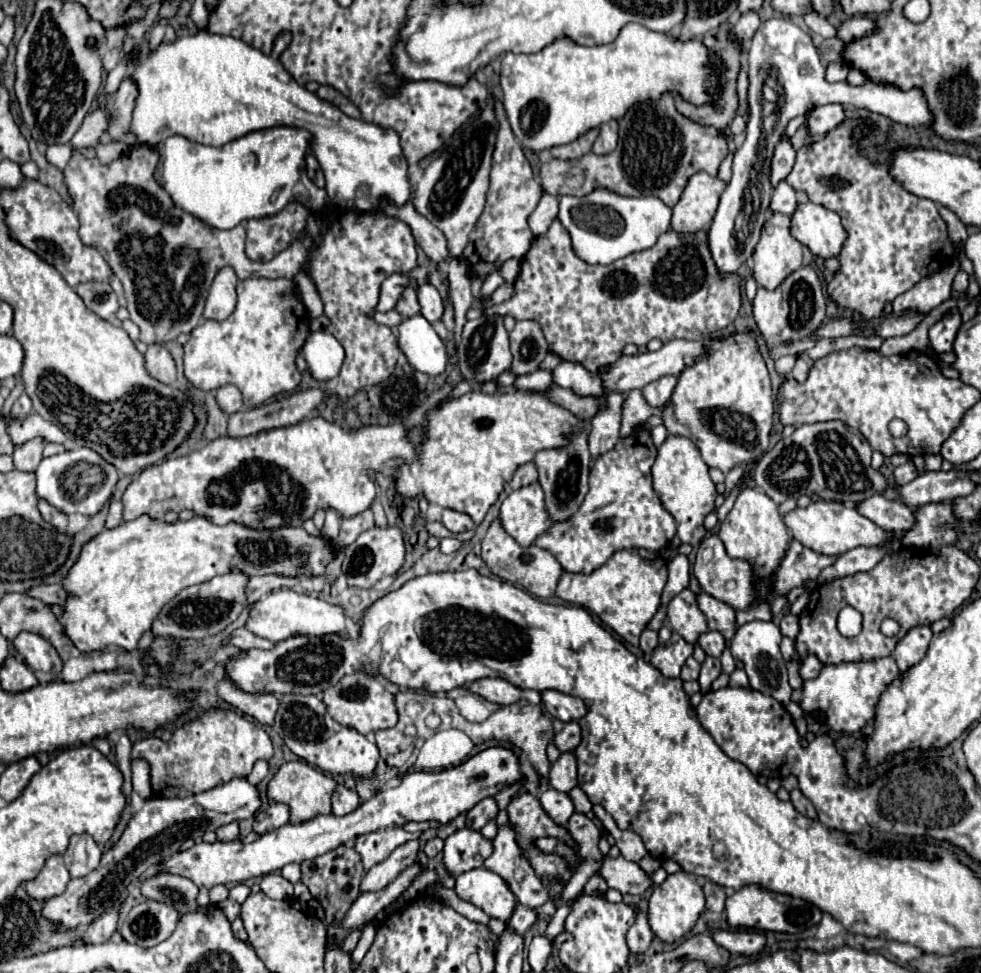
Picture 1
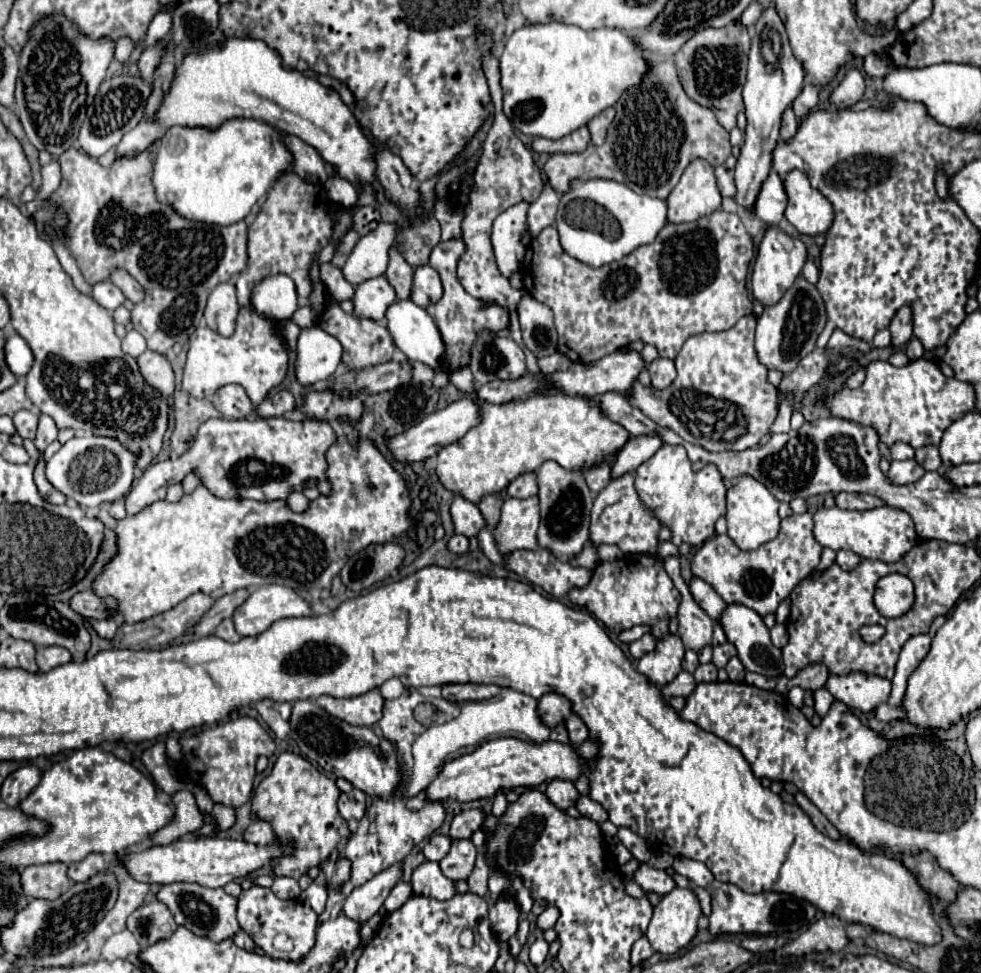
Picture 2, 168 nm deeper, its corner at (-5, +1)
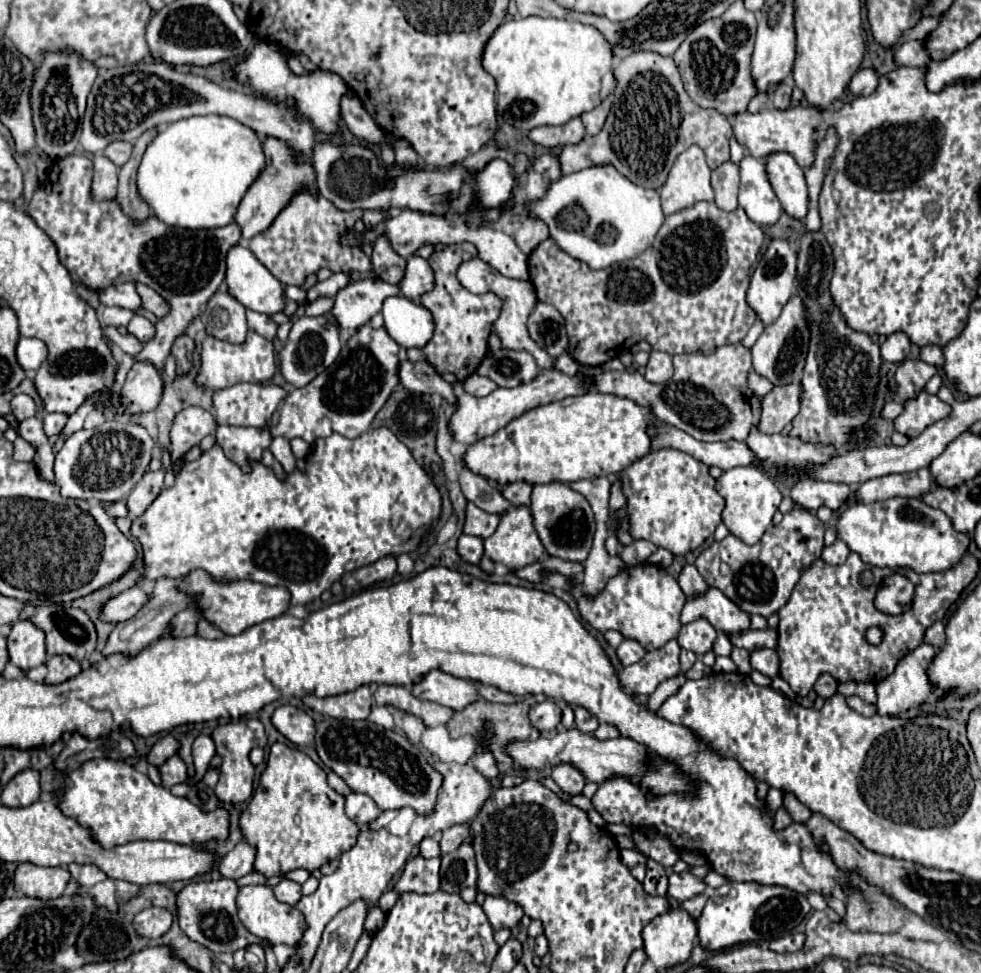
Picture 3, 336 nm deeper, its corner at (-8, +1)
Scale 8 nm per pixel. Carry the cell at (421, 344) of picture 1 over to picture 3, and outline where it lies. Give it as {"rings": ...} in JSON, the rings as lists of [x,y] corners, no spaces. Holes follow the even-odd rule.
{"rings":[[[388,297],[382,305],[384,329],[402,347],[418,347],[432,337],[432,315],[406,297]]]}

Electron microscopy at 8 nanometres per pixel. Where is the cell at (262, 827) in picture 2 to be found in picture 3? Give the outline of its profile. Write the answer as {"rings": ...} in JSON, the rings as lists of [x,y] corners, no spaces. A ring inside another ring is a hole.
{"rings":[[[246,841],[238,843],[230,853],[222,857],[218,863],[218,871],[226,879],[240,879],[248,873],[252,873],[252,863],[254,863],[254,847],[248,845]]]}

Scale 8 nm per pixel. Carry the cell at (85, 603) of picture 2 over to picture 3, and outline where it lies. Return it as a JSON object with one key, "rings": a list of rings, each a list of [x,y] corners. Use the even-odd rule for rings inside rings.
{"rings":[[[132,587],[124,593],[120,593],[118,597],[112,597],[104,609],[102,609],[102,619],[110,621],[110,623],[120,623],[120,621],[128,621],[132,619],[142,607],[144,603],[150,599],[150,591],[138,587]]]}

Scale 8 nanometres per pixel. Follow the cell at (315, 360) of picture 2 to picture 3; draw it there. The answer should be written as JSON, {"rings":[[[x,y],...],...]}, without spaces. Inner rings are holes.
{"rings":[[[304,315],[294,323],[284,347],[278,353],[278,369],[290,385],[304,387],[318,373],[322,373],[326,367],[330,367],[336,361],[340,347],[342,347],[342,343],[340,343],[338,327],[328,319],[328,315],[318,315],[318,317],[306,317]]]}

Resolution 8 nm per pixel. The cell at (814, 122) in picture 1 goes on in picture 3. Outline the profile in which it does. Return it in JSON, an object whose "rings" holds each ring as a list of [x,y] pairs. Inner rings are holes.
{"rings":[[[860,69],[860,71],[852,77],[848,89],[852,91],[854,97],[870,95],[870,93],[876,91],[876,87],[878,87],[878,79],[880,79],[880,75],[878,75],[876,69]]]}

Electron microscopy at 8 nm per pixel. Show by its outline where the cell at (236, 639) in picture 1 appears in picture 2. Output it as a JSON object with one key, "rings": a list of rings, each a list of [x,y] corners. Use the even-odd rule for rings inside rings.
{"rings":[[[225,619],[225,621],[217,627],[215,635],[221,637],[221,639],[225,639],[225,641],[239,641],[239,639],[241,639],[241,635],[235,631],[233,619]]]}

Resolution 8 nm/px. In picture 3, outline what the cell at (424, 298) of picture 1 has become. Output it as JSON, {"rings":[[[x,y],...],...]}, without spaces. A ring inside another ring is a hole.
{"rings":[[[418,255],[408,257],[406,271],[404,271],[404,277],[400,281],[400,289],[402,289],[404,297],[418,301],[420,295],[428,293],[432,287],[434,287],[434,275],[432,275],[428,261],[418,257]]]}

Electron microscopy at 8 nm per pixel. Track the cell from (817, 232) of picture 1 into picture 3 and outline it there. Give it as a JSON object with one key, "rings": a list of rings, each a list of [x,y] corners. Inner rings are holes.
{"rings":[[[770,153],[766,157],[766,175],[784,211],[794,219],[804,219],[808,213],[808,187],[796,159],[790,153]]]}

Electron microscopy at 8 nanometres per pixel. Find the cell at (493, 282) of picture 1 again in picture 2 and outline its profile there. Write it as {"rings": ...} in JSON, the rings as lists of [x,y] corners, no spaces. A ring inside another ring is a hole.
{"rings":[[[519,203],[503,211],[493,223],[493,249],[497,267],[503,277],[511,277],[519,271],[519,263],[525,255],[525,247],[521,245],[521,233],[525,231],[527,203]]]}

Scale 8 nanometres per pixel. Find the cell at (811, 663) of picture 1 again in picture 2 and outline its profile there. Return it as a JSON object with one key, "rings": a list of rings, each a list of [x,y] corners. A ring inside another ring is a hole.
{"rings":[[[811,663],[805,669],[801,669],[795,677],[789,679],[789,687],[801,687],[807,691],[817,691],[825,685],[827,677],[829,677],[829,669],[823,663]]]}

